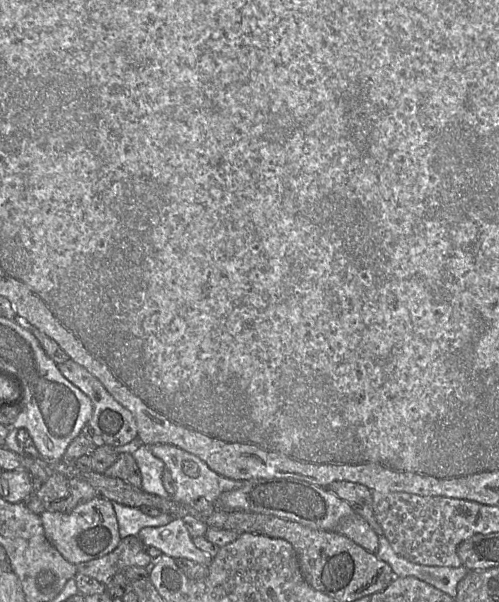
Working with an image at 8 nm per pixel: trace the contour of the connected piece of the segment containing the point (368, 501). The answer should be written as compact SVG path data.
M348 481L333 482L326 489L350 504L354 512L364 518L378 536L383 535L383 530L373 511L371 490L362 484Z

